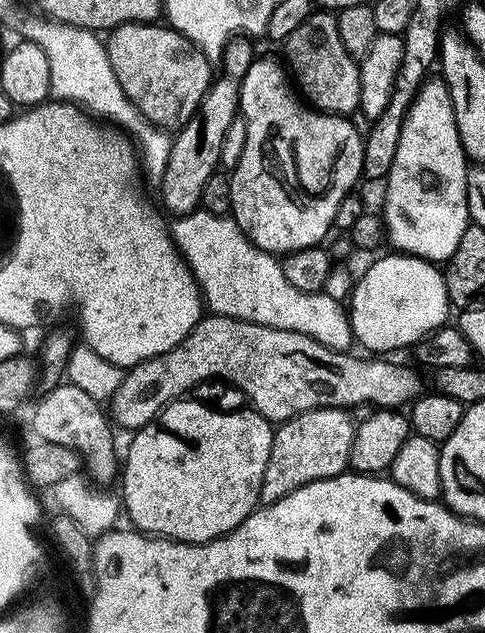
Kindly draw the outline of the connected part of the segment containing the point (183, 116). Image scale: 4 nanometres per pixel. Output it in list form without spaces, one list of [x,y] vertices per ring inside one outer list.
[[[156,22],[124,23],[113,28],[107,35],[107,54],[123,93],[136,105],[142,117],[166,133],[176,133],[187,125],[187,121],[191,121],[215,78],[215,72],[209,68],[210,56],[200,51],[187,36],[180,35],[168,25],[157,26],[161,25]]]

